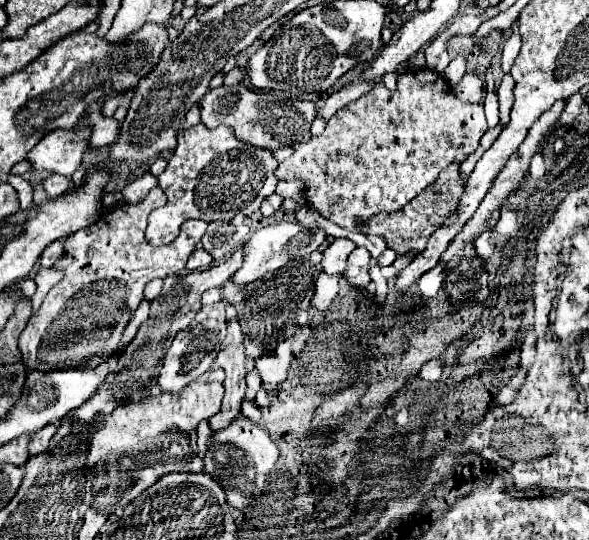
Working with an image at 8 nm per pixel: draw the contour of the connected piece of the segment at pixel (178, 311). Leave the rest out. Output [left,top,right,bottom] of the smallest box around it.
[105,248,245,372]

